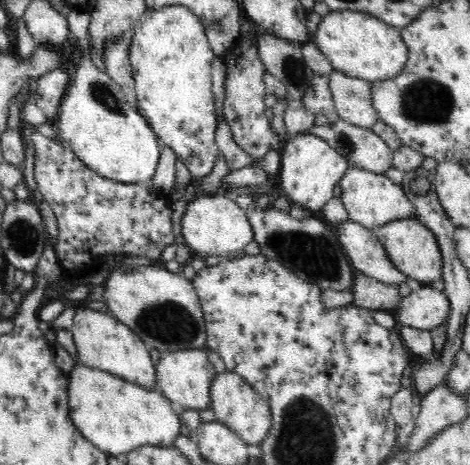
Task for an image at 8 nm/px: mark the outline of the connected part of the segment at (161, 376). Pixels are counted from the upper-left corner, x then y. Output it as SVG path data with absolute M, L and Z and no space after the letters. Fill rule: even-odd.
M186 349L176 352L161 352L159 362L156 362L155 373L157 385L164 396L179 410L204 410L211 406L210 393L212 380L217 375L214 365L208 360L209 350Z

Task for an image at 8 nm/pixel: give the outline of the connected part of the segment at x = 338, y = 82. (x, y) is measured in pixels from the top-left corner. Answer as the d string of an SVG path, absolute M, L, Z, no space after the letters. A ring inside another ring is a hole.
M332 70L328 77L340 119L365 129L373 128L380 121L372 105L369 81L346 76L336 70Z

